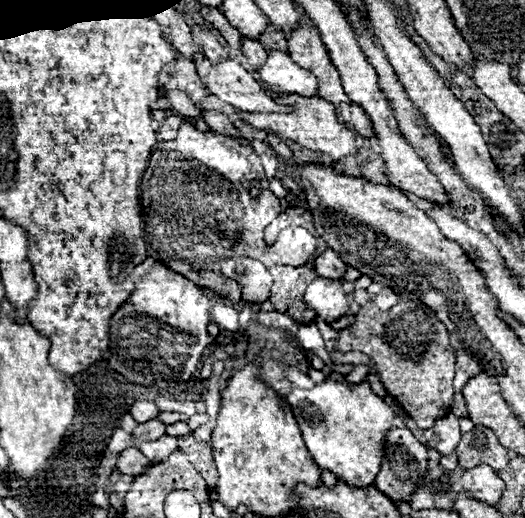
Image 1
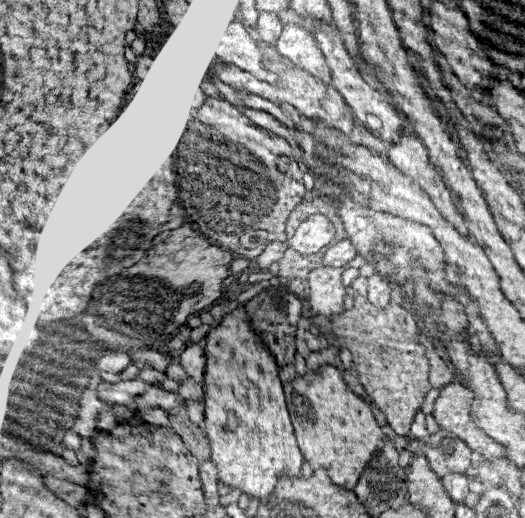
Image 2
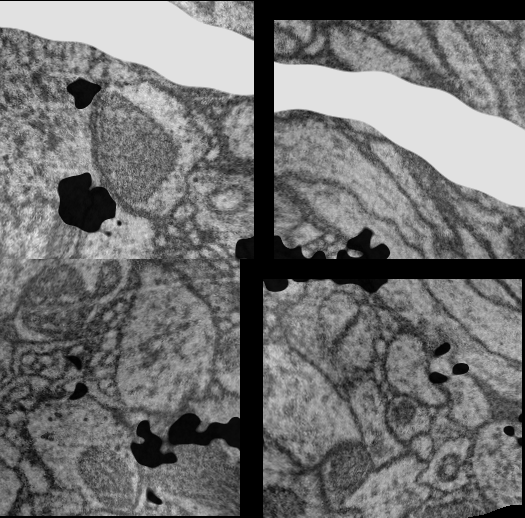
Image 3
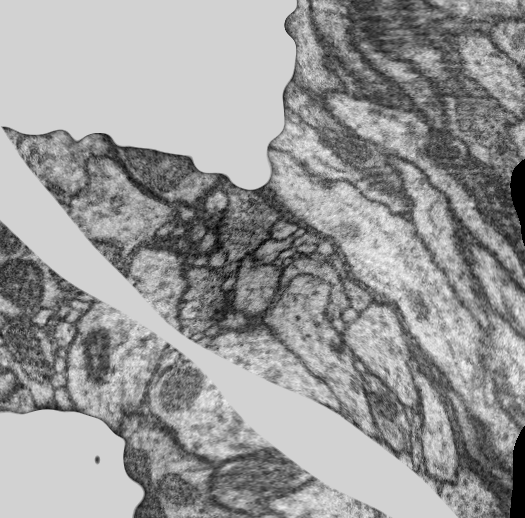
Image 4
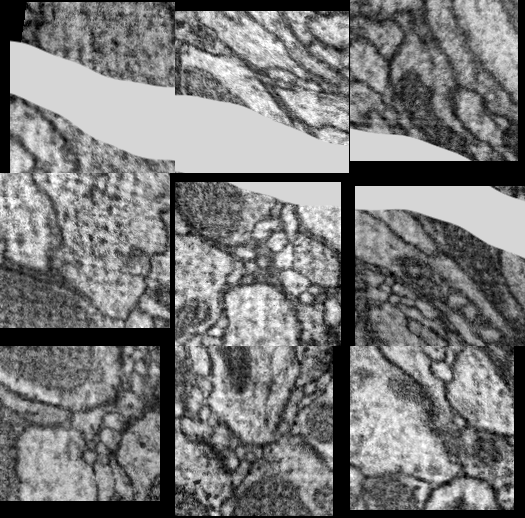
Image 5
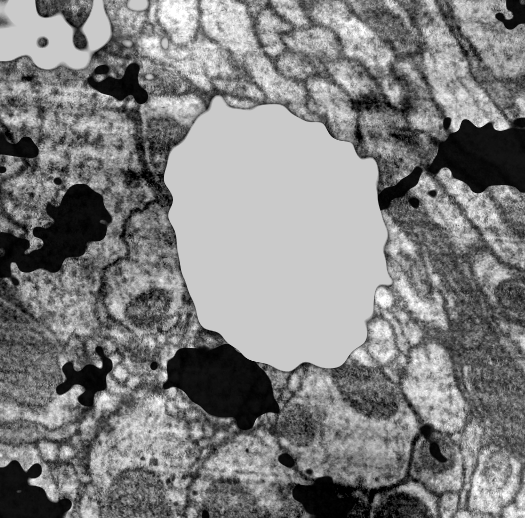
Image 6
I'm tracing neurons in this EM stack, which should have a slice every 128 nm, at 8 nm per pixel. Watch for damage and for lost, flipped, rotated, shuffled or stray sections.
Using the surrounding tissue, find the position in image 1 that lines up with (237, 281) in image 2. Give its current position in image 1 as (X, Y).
(232, 319)

